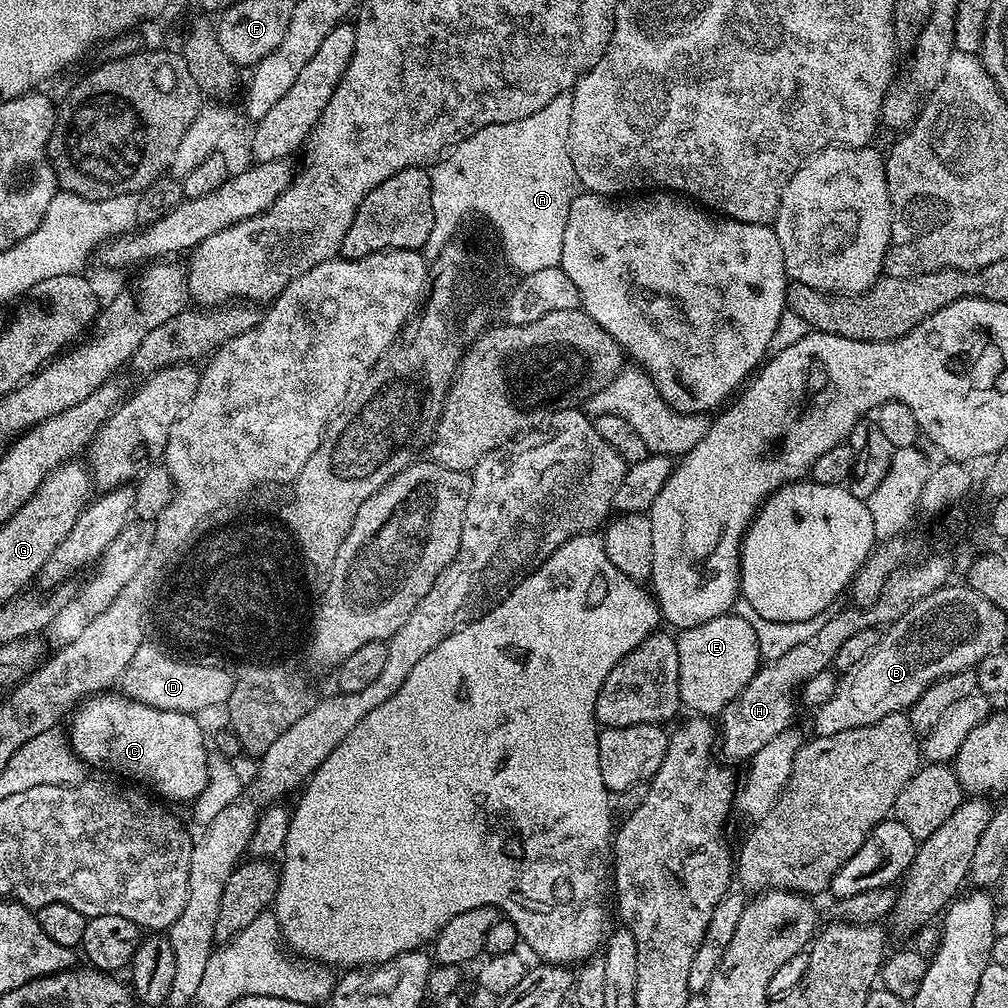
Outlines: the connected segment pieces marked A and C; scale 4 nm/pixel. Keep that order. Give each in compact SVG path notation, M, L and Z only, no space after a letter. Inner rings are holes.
M563 92L558 94L558 98L546 102L538 114L518 122L486 126L435 161L430 168L434 226L430 230L430 238L426 238L424 243L423 255L429 261L436 260L449 241L449 234L454 234L457 221L469 213L483 213L489 216L493 224L499 225L503 233L503 245L499 251L513 273L527 274L534 270L560 267L562 234L566 230L570 206L578 195L576 171L570 158L571 117L572 93Z
M107 690L89 696L71 713L72 725L66 728L66 735L78 759L85 765L92 767L93 764L96 768L109 768L120 776L129 776L137 780L132 782L147 786L165 801L195 800L206 786L210 751L209 745L204 745L204 732L196 721L199 719L191 712L158 710L114 693Z

